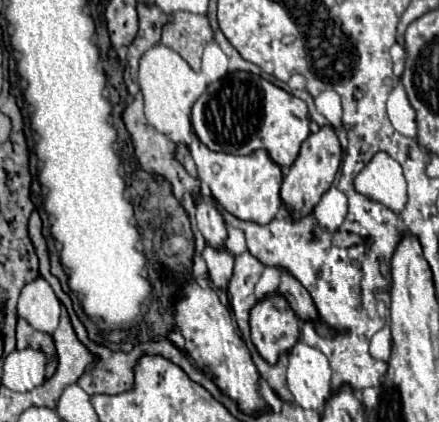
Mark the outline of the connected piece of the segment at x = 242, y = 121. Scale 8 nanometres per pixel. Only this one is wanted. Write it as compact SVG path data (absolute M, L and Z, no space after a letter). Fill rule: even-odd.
M231 72L211 82L191 108L191 126L195 136L213 152L251 154L263 148L279 166L291 166L301 142L309 136L307 104L251 72ZM297 112L303 112L305 120Z

